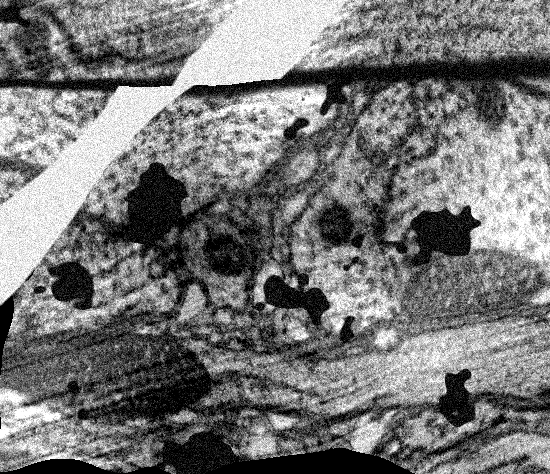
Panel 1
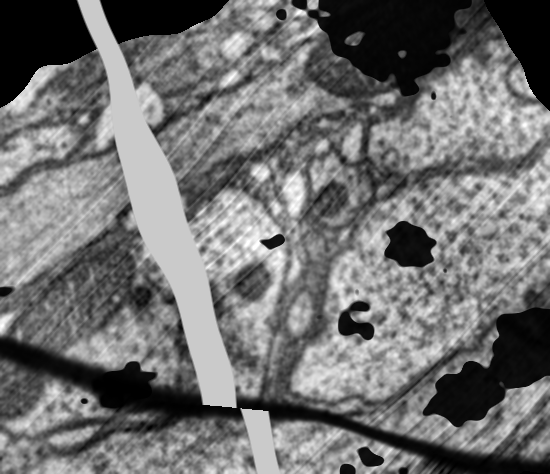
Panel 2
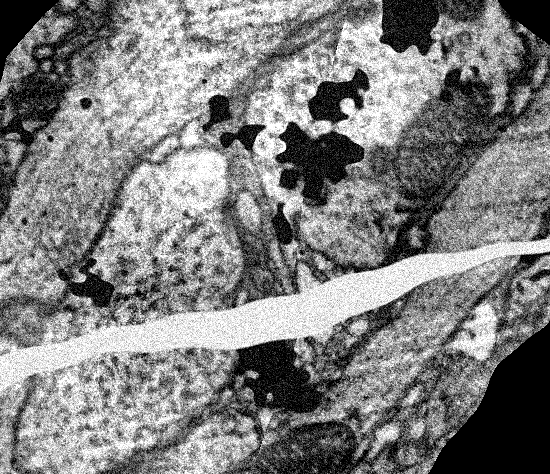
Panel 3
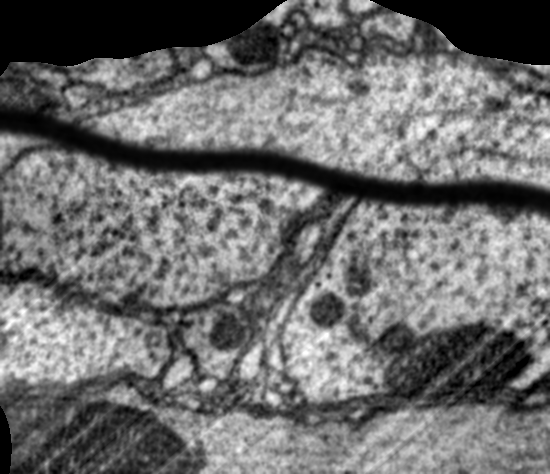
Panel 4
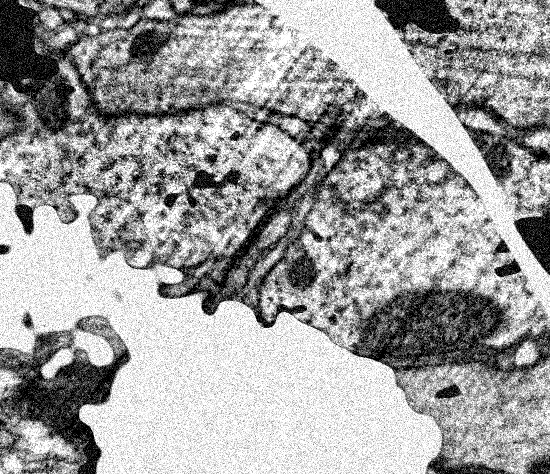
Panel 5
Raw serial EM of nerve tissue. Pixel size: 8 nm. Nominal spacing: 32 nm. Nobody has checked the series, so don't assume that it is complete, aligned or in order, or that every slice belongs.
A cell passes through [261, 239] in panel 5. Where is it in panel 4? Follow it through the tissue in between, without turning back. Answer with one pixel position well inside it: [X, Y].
[305, 245]

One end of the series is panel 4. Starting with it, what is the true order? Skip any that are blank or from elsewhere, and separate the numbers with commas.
4, 3, 2, 1, 5

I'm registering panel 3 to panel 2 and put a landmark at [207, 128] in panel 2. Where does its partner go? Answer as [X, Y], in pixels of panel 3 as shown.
[420, 341]

